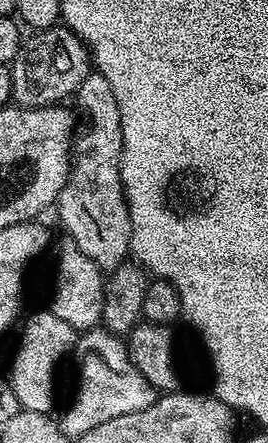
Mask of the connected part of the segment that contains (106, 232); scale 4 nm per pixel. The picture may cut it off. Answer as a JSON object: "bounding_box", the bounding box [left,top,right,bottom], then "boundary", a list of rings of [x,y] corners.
{"bounding_box":[56,71,132,274],"boundary":[[[91,71],[88,78],[79,86],[76,101],[82,107],[86,120],[90,125],[81,129],[80,135],[72,144],[72,163],[70,176],[64,182],[56,201],[58,220],[66,227],[69,239],[96,262],[103,273],[109,274],[130,256],[130,239],[132,238],[132,218],[128,214],[126,195],[122,189],[122,123],[120,122],[120,106],[116,106],[116,98],[112,94],[112,86],[108,78],[98,71]]]}

